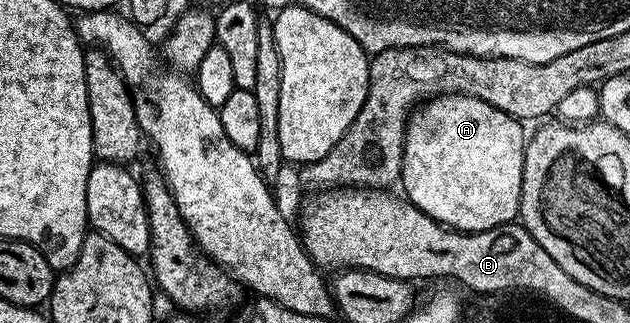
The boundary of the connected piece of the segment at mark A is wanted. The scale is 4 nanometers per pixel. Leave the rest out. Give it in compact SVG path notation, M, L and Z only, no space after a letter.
M444 93L440 97L432 97L429 101L419 104L409 114L406 123L406 142L404 143L400 178L401 188L406 188L405 200L415 205L420 211L427 213L439 225L459 233L483 233L501 225L511 224L519 216L518 208L522 198L522 172L526 162L526 143L528 140L528 133L522 129L525 129L523 122L504 111L500 111L500 107L492 107L492 103L484 103L484 99L476 99L463 93Z

